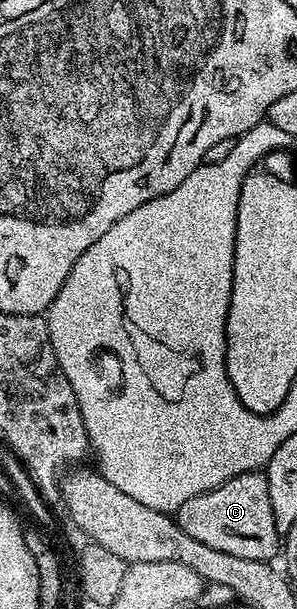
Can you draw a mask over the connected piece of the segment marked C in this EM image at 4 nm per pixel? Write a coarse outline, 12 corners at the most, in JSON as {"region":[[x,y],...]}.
{"region":[[265,473],[236,476],[192,500],[176,521],[196,540],[250,540],[280,554]]}

